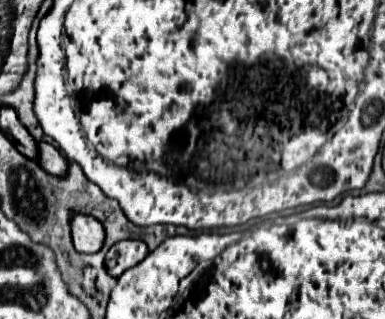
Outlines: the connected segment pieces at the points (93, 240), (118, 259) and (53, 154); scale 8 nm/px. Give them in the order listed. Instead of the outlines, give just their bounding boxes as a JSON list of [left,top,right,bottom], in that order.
[[72,214,104,254],[106,240,148,278],[38,142,68,176]]

